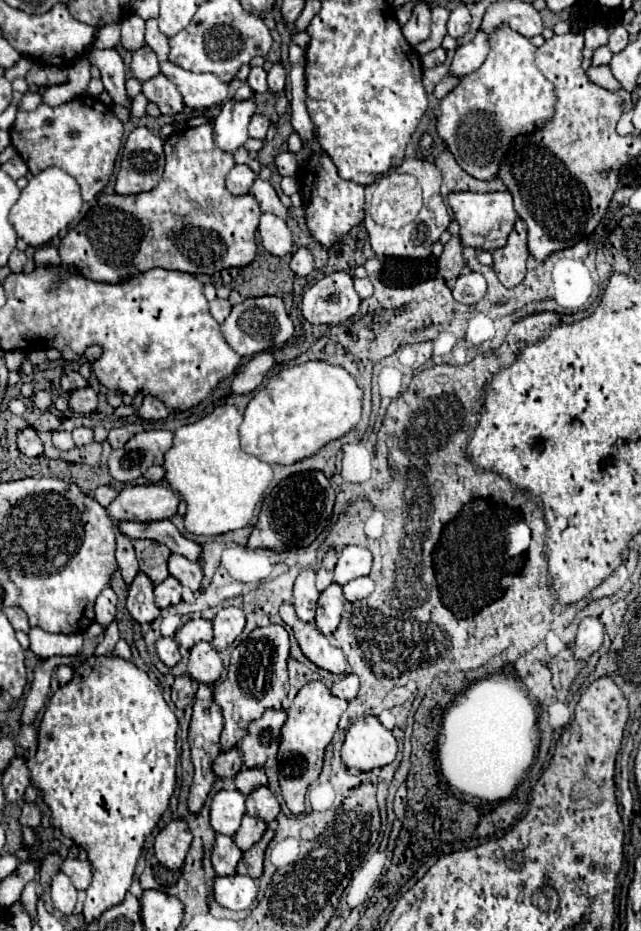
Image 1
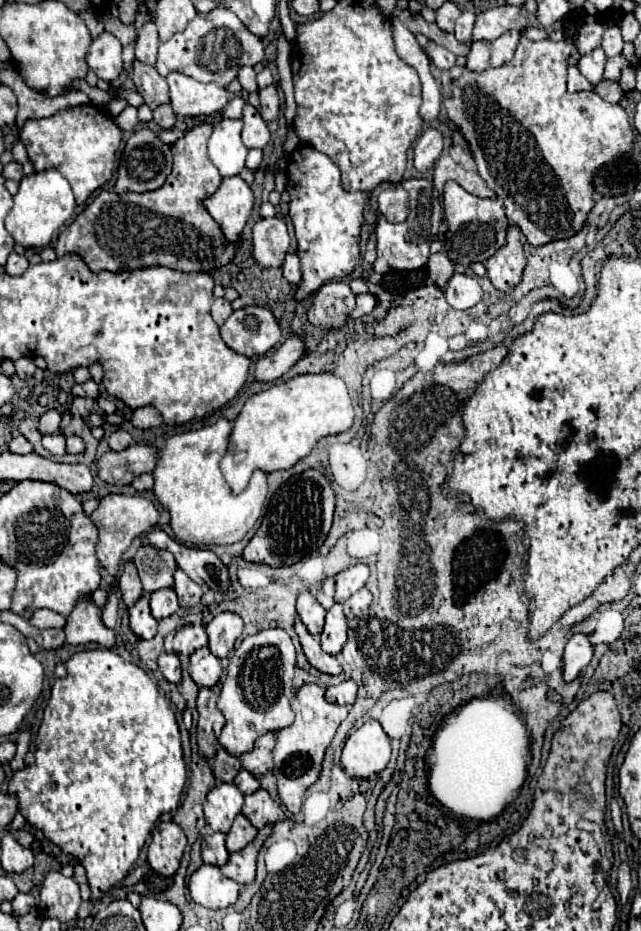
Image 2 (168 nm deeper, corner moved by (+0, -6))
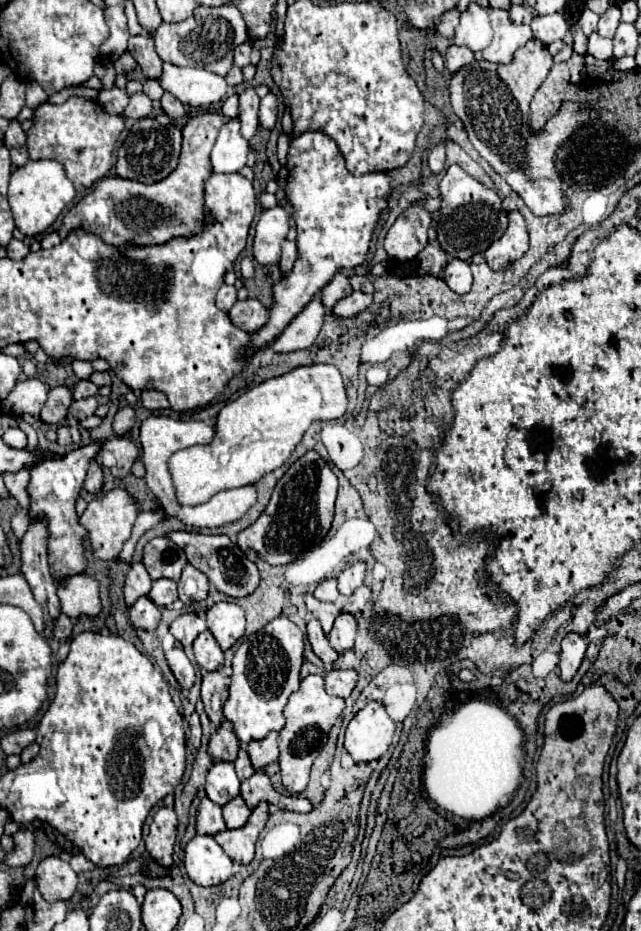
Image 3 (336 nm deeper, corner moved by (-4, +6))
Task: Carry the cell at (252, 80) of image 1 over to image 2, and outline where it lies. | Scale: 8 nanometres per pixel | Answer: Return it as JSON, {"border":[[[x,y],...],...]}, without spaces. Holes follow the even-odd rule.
{"border":[[[242,66],[238,70],[238,82],[242,84],[242,88],[246,92],[258,92],[258,86],[256,86],[256,72],[250,68],[250,66]]]}

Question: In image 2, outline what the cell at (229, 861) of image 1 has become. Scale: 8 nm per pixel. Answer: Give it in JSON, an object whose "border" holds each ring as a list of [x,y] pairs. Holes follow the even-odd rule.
{"border":[[[212,832],[202,840],[202,860],[212,862],[214,866],[222,866],[228,860],[228,850],[224,846],[224,834]]]}

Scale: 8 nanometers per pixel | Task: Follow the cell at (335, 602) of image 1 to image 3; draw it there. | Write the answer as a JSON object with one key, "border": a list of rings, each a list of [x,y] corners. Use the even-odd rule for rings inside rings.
{"border":[[[340,614],[332,626],[332,632],[328,634],[330,646],[342,654],[344,650],[354,646],[354,636],[356,636],[356,620],[352,614]]]}

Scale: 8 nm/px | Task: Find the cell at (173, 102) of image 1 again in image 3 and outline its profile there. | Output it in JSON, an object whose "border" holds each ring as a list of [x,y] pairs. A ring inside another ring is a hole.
{"border":[[[132,36],[128,40],[128,52],[138,62],[142,74],[146,78],[158,80],[162,74],[162,60],[154,50],[154,40],[150,36]]]}

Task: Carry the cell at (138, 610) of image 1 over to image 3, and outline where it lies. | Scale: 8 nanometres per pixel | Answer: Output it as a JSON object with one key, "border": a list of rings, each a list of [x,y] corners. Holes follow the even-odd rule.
{"border":[[[148,596],[138,598],[136,604],[130,608],[130,622],[132,622],[136,628],[156,630],[160,618],[162,618],[160,608],[158,608]]]}

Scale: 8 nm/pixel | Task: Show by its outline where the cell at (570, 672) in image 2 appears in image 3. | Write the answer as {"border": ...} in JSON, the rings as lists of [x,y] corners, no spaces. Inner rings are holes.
{"border":[[[570,632],[566,634],[566,638],[562,640],[562,650],[560,650],[560,676],[562,680],[572,680],[574,674],[578,672],[580,664],[582,664],[582,658],[586,654],[586,640],[576,634],[576,632]]]}

